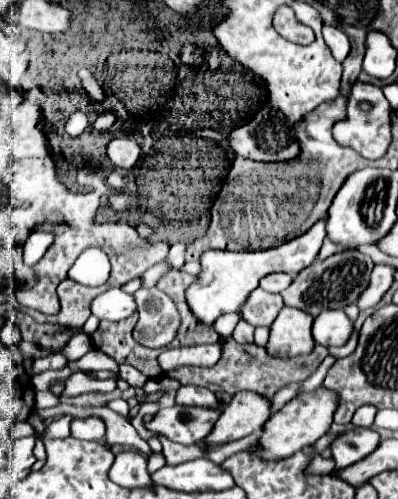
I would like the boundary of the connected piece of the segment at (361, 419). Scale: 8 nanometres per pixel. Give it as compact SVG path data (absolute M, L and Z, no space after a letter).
M363 406L363 410L357 410L351 424L359 426L359 428L369 428L373 424L373 416L377 414L377 408L373 406Z

